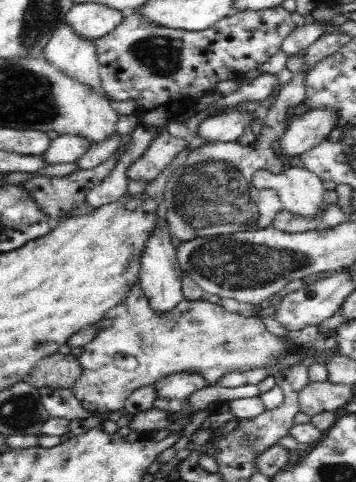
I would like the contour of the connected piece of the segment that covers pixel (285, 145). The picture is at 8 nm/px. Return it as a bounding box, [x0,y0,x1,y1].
[279,107,337,159]

